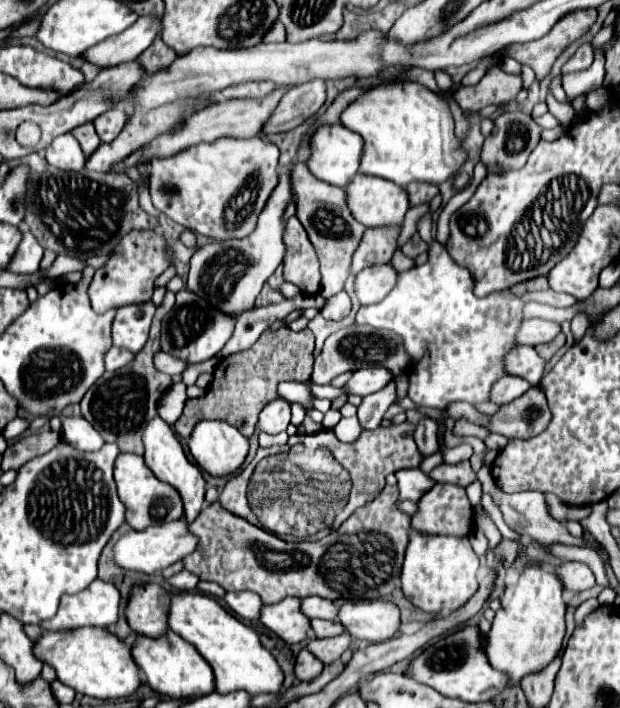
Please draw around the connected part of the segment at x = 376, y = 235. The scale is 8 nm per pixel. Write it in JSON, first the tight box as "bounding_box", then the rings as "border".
{"bounding_box":[351,226,401,274],"border":[[[381,226],[379,230],[367,228],[359,248],[355,250],[351,272],[359,274],[367,266],[381,264],[381,262],[391,262],[395,250],[397,250],[399,232],[401,232],[401,228],[391,230],[391,226]]]}

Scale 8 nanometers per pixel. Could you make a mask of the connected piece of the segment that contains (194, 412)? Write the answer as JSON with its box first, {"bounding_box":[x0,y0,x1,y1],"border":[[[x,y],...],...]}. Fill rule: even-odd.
{"bounding_box":[175,326,313,440],"border":[[[287,326],[279,330],[265,330],[251,348],[219,360],[205,396],[185,402],[185,410],[175,422],[177,434],[187,440],[197,422],[223,420],[249,438],[257,426],[257,416],[263,406],[277,398],[279,382],[305,382],[311,378],[313,348],[313,334],[307,328],[301,332],[293,332]]]}

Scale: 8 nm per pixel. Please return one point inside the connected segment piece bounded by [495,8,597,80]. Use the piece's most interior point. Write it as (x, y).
(540, 55)

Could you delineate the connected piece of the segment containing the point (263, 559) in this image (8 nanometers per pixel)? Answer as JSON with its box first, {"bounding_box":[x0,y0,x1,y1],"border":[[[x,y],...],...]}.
{"bounding_box":[183,486,411,604],"border":[[[385,486],[367,506],[361,506],[351,514],[335,534],[329,534],[317,542],[285,542],[275,534],[249,524],[243,518],[221,508],[219,502],[207,504],[199,518],[189,524],[189,530],[199,538],[199,546],[193,554],[189,554],[183,562],[185,568],[199,576],[199,580],[209,580],[221,584],[227,592],[241,592],[251,590],[261,596],[263,604],[281,602],[287,596],[307,598],[307,596],[321,596],[327,600],[377,600],[389,596],[397,584],[403,566],[405,548],[409,542],[409,528],[411,516],[395,510],[395,498],[399,498],[397,486]]]}

